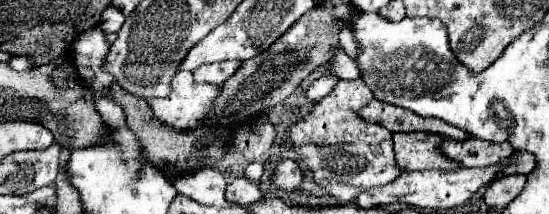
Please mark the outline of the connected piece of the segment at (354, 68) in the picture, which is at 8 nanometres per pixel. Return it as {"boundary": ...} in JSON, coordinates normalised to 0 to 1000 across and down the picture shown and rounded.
{"boundary":[[[614,234],[599,299],[607,299],[607,308],[610,308],[610,346],[617,346],[625,374],[654,364],[658,318],[654,318],[654,308],[650,308],[650,290],[647,290],[643,271],[636,271],[625,234]]]}

